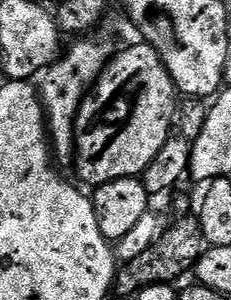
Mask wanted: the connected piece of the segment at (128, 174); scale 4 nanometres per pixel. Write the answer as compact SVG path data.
M138 42L124 52L116 51L111 61L103 68L98 80L83 97L75 119L75 172L90 186L105 182L117 182L117 178L139 178L143 171L161 154L161 146L173 134L177 124L177 93L175 83L165 70L161 54L146 42Z

